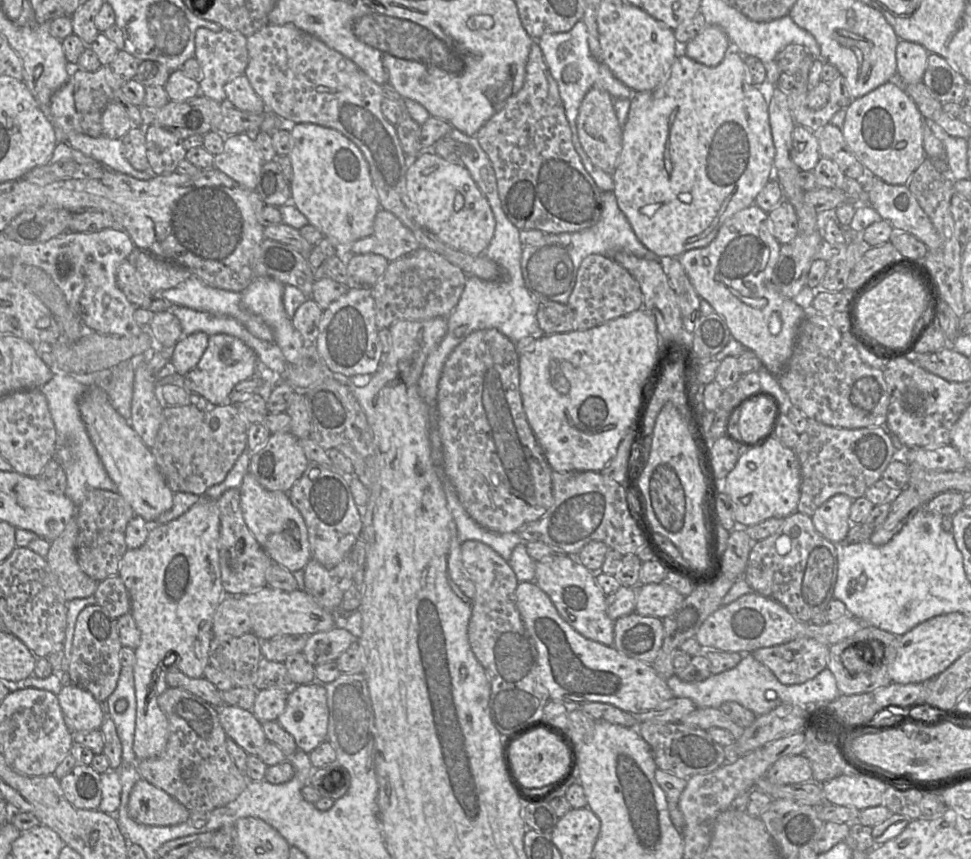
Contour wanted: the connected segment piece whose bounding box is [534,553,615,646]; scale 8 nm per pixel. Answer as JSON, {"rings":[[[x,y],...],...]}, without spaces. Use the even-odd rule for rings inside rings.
{"rings":[[[555,553],[536,562],[535,581],[550,598],[559,615],[579,634],[606,646],[614,643],[614,622],[606,612],[606,595],[595,580],[595,574],[577,561],[576,556]]]}

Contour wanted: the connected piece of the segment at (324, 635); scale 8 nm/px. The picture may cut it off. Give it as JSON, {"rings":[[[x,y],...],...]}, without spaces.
{"rings":[[[334,627],[309,635],[302,653],[313,666],[334,662],[356,639],[345,628]]]}

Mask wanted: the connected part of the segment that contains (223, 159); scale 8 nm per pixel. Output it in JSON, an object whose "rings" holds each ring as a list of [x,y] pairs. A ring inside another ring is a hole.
{"rings":[[[229,135],[224,140],[223,151],[214,156],[214,167],[241,186],[255,190],[264,161],[253,135]]]}

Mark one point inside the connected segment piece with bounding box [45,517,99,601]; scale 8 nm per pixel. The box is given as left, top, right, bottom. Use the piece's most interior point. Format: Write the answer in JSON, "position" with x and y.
{"position":[62,559]}

